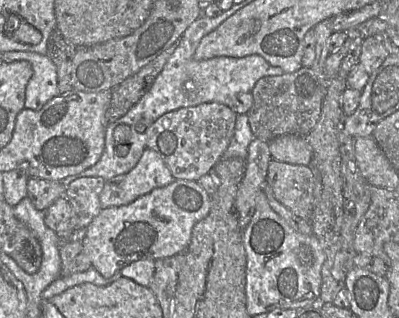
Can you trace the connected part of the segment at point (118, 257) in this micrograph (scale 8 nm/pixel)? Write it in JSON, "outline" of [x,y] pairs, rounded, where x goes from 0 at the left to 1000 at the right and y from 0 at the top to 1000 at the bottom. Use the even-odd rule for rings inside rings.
{"outline":[[[439,563],[318,645],[258,654],[203,733],[201,752],[231,843],[258,871],[276,874],[346,818],[459,799],[486,708],[521,676],[526,654],[529,613],[494,569]]]}

